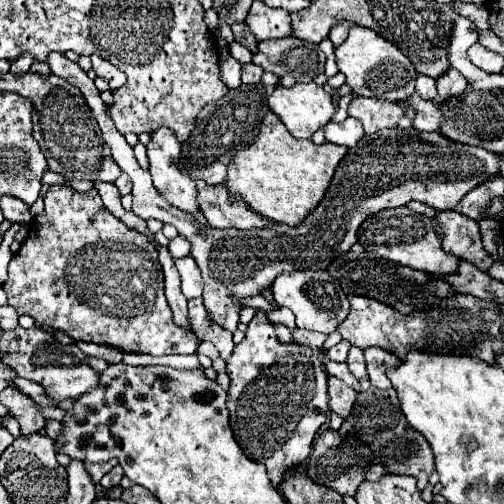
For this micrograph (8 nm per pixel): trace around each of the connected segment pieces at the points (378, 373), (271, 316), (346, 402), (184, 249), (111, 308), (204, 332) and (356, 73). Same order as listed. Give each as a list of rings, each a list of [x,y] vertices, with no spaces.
[[[367,348],[365,350],[365,364],[367,364],[367,374],[369,380],[375,388],[387,390],[391,388],[391,382],[387,378],[387,368],[389,366],[397,366],[399,358],[387,350],[379,350],[379,348]]]
[[[282,307],[282,310],[266,312],[267,317],[273,324],[282,323],[288,326],[291,330],[296,328],[295,316],[288,310],[288,308]]]
[[[327,376],[327,392],[329,392],[329,410],[337,412],[339,416],[347,418],[351,406],[355,404],[355,396],[357,392],[343,386],[343,382],[339,382],[339,378],[335,376]]]
[[[177,236],[175,240],[169,242],[169,252],[173,258],[183,258],[189,254],[189,242],[183,236]]]
[[[53,184],[49,186],[49,190],[45,192],[45,210],[41,214],[37,214],[31,224],[29,224],[29,234],[27,238],[23,240],[19,252],[11,258],[9,262],[9,278],[7,282],[3,284],[3,290],[7,294],[7,304],[13,306],[17,310],[17,314],[27,314],[31,316],[37,324],[49,324],[53,326],[55,330],[71,336],[73,340],[83,340],[83,342],[95,342],[95,344],[105,344],[105,346],[113,346],[121,352],[139,352],[139,354],[151,354],[151,356],[165,356],[165,354],[193,354],[199,346],[199,340],[183,330],[181,326],[177,326],[173,322],[173,314],[171,314],[171,308],[167,304],[167,298],[163,294],[163,270],[157,262],[157,250],[153,246],[153,242],[135,232],[135,230],[129,230],[123,222],[119,222],[101,202],[99,194],[91,188],[87,192],[77,192],[73,190],[71,186],[65,186],[65,184]]]
[[[193,298],[189,300],[189,324],[191,324],[191,330],[195,332],[195,336],[199,340],[207,340],[207,342],[213,342],[219,350],[219,356],[223,360],[227,360],[233,352],[233,334],[219,328],[217,322],[211,322],[211,316],[207,314],[205,306],[203,306],[203,300],[201,298]]]
[[[353,26],[349,30],[347,40],[335,46],[335,60],[337,60],[339,72],[345,74],[347,84],[357,96],[403,102],[415,92],[417,72],[411,66],[409,58],[405,58],[405,54],[397,50],[391,42],[387,42],[385,38],[381,38],[379,34],[375,34],[365,26]]]

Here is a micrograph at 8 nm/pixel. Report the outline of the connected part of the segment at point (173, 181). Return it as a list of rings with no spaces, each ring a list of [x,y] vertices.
[[[159,128],[151,134],[151,140],[147,144],[147,158],[149,158],[149,172],[153,176],[153,184],[155,188],[165,196],[165,200],[169,200],[173,206],[179,206],[181,210],[193,214],[193,218],[201,224],[201,226],[207,226],[203,214],[199,212],[199,206],[197,206],[197,200],[195,200],[195,180],[187,178],[177,162],[179,162],[179,154],[181,154],[181,144],[179,140],[175,138],[173,130],[167,130],[167,128]]]

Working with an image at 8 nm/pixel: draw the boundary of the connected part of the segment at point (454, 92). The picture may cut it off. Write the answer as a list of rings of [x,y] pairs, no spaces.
[[[451,66],[451,70],[447,70],[447,74],[441,74],[437,78],[437,90],[443,100],[447,100],[451,96],[463,96],[467,90],[467,78],[457,68]]]

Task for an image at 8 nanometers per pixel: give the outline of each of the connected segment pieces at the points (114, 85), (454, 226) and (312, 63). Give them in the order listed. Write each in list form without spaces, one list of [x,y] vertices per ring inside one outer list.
[[[93,54],[93,56],[91,56],[91,62],[93,62],[93,70],[95,70],[95,74],[97,74],[97,76],[101,76],[105,82],[109,82],[109,90],[111,90],[111,92],[125,84],[127,76],[125,76],[117,66],[113,66],[111,62],[107,62],[107,60],[99,58],[97,54]]]
[[[443,210],[435,216],[435,232],[441,236],[441,246],[459,260],[475,264],[487,272],[493,264],[493,256],[483,248],[479,224],[453,210]]]
[[[279,38],[279,40],[263,40],[259,42],[259,52],[253,54],[253,64],[261,66],[265,72],[273,72],[275,76],[293,76],[303,78],[323,74],[325,54],[317,44],[305,42],[299,38]]]

